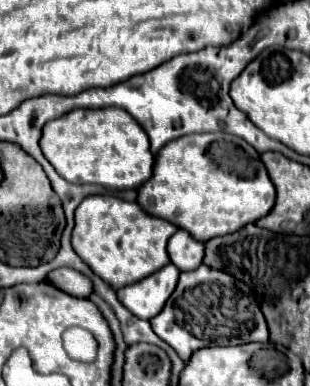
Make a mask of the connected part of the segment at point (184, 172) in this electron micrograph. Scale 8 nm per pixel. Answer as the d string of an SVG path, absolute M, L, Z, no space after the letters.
M213 133L185 135L171 141L165 149L161 149L161 153L157 153L153 177L137 191L137 203L141 209L173 221L179 229L193 233L197 241L209 241L211 237L239 231L243 225L265 217L275 203L275 187L259 153L251 145L245 145L245 177L217 169L217 165L205 157L205 149L209 149L209 145L213 145Z

